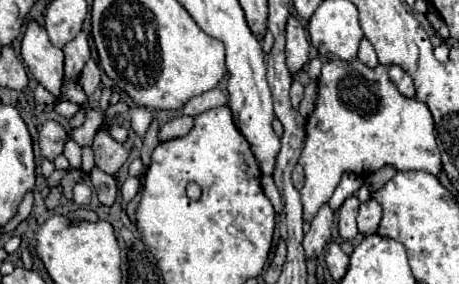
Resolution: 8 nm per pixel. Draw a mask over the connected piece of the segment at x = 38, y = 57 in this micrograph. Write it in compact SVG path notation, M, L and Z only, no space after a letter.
M29 24L27 32L23 36L21 44L21 56L35 76L35 80L45 86L53 96L61 96L61 88L65 82L65 72L63 72L63 50L55 48L47 34L45 28L39 24Z

